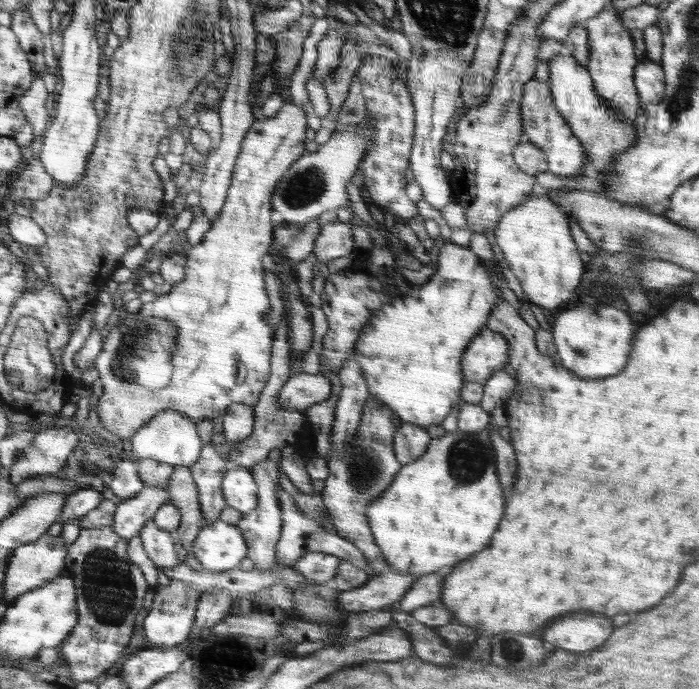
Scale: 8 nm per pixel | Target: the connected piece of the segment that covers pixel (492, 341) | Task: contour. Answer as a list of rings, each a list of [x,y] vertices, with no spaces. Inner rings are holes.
[[[488,328],[480,330],[462,354],[464,384],[470,381],[485,382],[496,371],[508,364],[510,343],[500,333]]]

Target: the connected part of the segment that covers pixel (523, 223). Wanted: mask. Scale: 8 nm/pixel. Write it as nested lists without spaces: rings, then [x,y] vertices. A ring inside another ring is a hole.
[[[536,189],[520,206],[508,210],[498,220],[495,237],[506,263],[531,303],[552,310],[583,288],[586,258],[572,238],[568,216],[544,191]]]

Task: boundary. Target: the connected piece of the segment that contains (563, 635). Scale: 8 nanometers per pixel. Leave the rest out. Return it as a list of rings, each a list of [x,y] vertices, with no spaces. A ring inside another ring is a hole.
[[[576,612],[558,618],[540,630],[542,638],[562,650],[584,652],[598,648],[614,630],[614,626],[602,614]]]

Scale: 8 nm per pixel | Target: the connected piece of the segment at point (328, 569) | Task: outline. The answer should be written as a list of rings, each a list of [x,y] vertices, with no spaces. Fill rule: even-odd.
[[[308,552],[296,564],[292,564],[292,567],[300,571],[304,577],[310,579],[314,584],[324,584],[336,576],[340,562],[342,559],[333,554]]]

